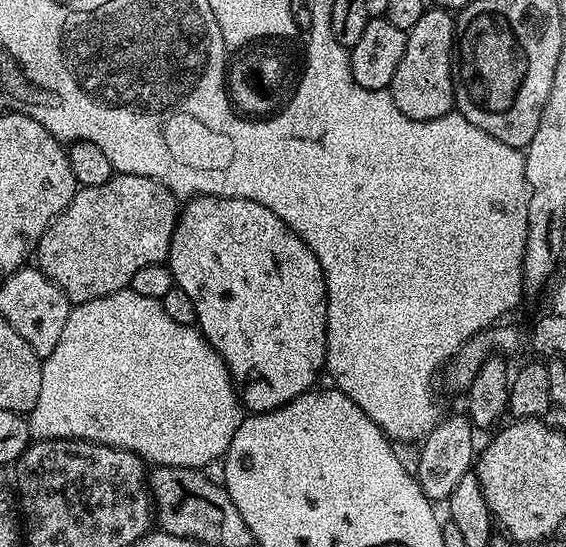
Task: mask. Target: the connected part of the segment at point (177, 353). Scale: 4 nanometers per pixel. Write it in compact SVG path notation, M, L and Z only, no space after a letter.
M131 288L120 289L117 293L111 295L103 295L103 299L91 299L90 301L82 301L74 304L69 310L69 318L67 324L63 327L63 335L59 335L59 343L55 347L55 351L51 351L51 355L44 358L41 366L41 382L39 383L39 399L35 402L35 407L29 414L27 414L27 420L29 422L30 434L38 441L50 441L51 439L79 439L80 441L94 441L95 443L103 443L107 447L119 447L120 449L126 449L132 453L138 453L141 460L146 463L152 463L154 466L169 466L193 468L204 470L207 465L212 461L220 462L226 451L231 447L231 439L235 439L235 431L239 431L243 420L243 406L240 397L237 396L237 388L233 385L233 377L229 373L229 367L225 364L225 360L219 356L215 351L215 347L211 347L211 343L208 339L201 334L200 329L192 325L184 325L183 323L175 323L175 319L170 319L167 315L167 311L163 311L163 307L159 301L155 299L147 299L143 295L135 295L135 291Z

